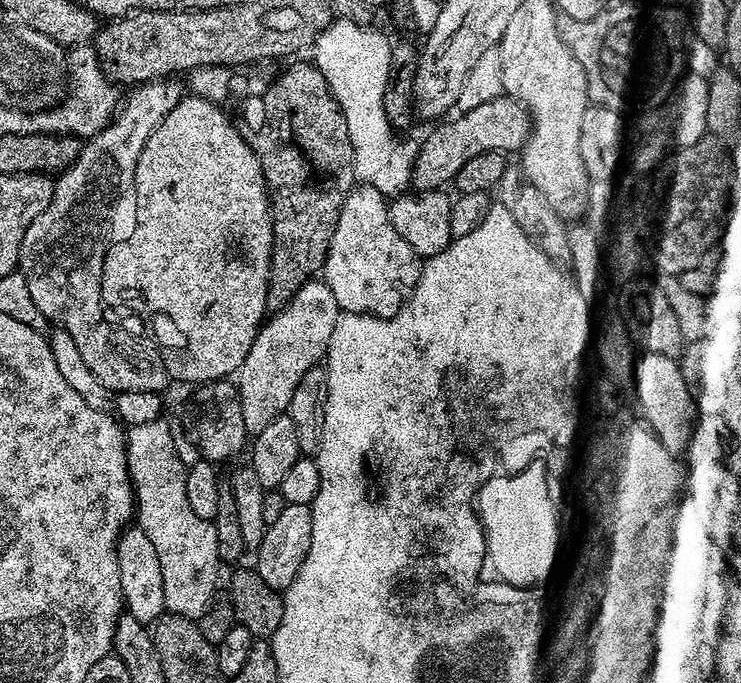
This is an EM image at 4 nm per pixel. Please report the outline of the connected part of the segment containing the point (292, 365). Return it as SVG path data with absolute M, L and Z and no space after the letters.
M309 278L300 285L296 293L288 299L288 303L275 314L269 315L260 326L260 333L250 346L250 354L242 362L238 373L238 389L242 418L245 420L245 430L255 434L274 419L287 413L288 403L293 397L302 374L310 368L315 368L325 359L330 342L330 334L334 332L334 322L342 314L338 302L334 302L334 294L330 294L330 286L320 278Z

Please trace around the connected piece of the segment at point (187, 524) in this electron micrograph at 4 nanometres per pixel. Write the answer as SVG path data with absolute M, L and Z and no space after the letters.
M166 420L142 422L142 426L128 428L126 432L124 453L134 489L134 520L158 553L165 609L196 620L218 588L216 575L222 569L218 534L212 521L198 518L190 510L190 502L186 502L186 464L176 453L176 440Z

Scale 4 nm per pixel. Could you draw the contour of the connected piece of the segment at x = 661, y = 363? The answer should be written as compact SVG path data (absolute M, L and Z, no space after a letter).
M644 352L635 361L634 381L636 380L636 400L640 403L639 415L646 421L651 435L666 446L666 450L673 454L681 454L688 448L688 443L694 440L694 420L697 415L695 402L687 389L681 365L660 354Z

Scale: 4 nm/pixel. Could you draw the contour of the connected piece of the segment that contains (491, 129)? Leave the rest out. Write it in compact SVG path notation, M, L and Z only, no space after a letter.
M505 94L490 102L477 106L475 110L462 112L445 119L445 124L437 123L432 133L424 140L424 145L414 152L410 181L417 193L431 192L445 187L444 183L455 181L458 170L465 162L470 162L474 154L498 152L519 153L528 140L530 121L524 105Z

